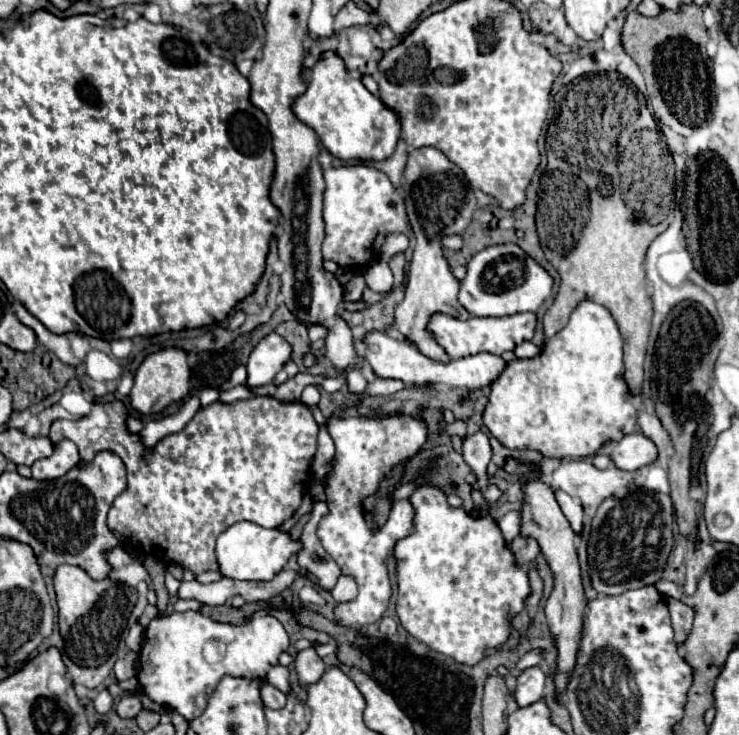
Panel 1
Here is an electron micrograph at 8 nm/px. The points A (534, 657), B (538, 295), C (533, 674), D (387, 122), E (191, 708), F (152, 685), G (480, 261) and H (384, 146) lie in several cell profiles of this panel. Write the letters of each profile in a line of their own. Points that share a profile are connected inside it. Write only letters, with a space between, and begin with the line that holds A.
A
B G
C
D H
E F

